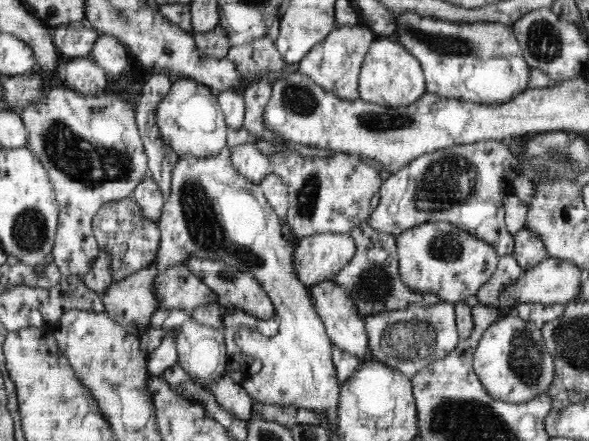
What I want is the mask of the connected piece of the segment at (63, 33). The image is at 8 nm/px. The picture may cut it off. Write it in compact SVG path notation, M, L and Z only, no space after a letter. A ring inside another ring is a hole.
M84 20L71 25L59 25L53 28L53 42L60 55L68 58L87 57L97 41L95 29Z

